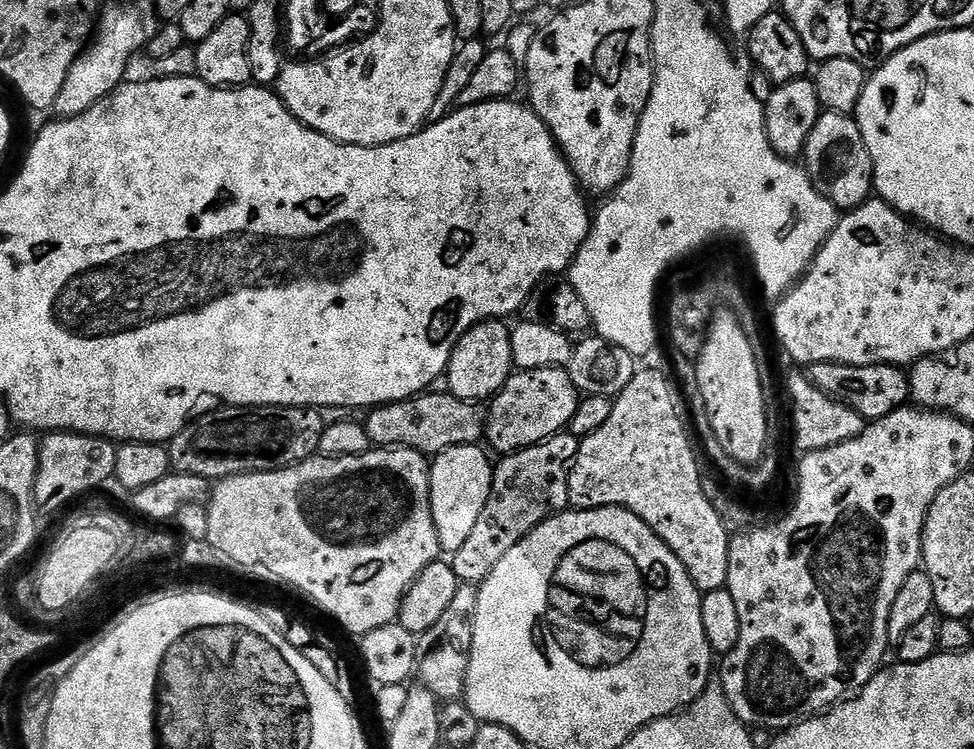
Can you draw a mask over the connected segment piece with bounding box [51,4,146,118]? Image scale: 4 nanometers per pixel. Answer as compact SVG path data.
M112 4L103 12L104 9L99 13L90 43L70 66L66 82L62 82L58 98L54 98L51 111L56 112L57 117L67 118L82 114L90 110L90 106L106 98L109 92L119 88L128 75L128 63L145 47L144 20L130 5Z

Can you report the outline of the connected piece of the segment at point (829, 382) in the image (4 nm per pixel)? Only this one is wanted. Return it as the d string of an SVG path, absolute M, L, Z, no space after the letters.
M818 362L807 365L806 375L837 404L847 404L866 422L886 418L894 410L909 403L908 372L894 364L875 364L874 366L850 366L834 362Z

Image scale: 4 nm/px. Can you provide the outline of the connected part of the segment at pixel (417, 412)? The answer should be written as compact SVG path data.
M429 390L411 400L399 400L397 404L382 404L371 409L363 425L373 445L381 448L412 448L432 458L437 452L454 446L480 444L486 436L486 416L481 405L444 390L436 391Z

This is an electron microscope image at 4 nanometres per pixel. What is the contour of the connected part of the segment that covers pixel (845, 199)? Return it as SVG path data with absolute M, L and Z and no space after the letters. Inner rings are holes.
M821 111L818 122L814 122L814 130L810 130L810 138L802 153L802 164L818 194L827 198L837 210L857 208L873 195L870 154L866 150L862 130L852 116Z

